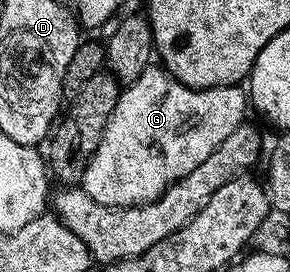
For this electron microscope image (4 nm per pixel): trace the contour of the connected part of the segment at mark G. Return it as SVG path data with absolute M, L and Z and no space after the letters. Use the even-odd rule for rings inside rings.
M163 66L148 67L138 81L121 90L106 133L88 163L82 190L107 207L139 207L142 203L150 203L160 198L172 184L184 179L186 173L198 169L198 165L202 165L202 161L206 161L206 157L210 157L210 153L245 122L247 111L250 111L250 99L243 86L207 87L199 91L196 87L182 85Z

